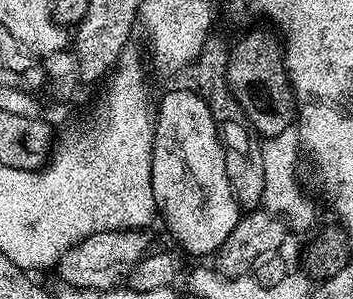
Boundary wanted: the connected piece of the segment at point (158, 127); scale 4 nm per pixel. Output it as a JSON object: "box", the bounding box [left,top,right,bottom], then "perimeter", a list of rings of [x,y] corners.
{"box":[151,88,241,255],"perimeter":[[[191,88],[171,90],[160,100],[157,117],[153,122],[151,148],[151,183],[161,222],[163,220],[171,229],[172,236],[179,241],[180,251],[214,255],[221,248],[221,244],[225,244],[229,232],[233,232],[233,228],[239,223],[241,208],[235,203],[235,197],[229,188],[229,176],[225,176],[225,152],[221,148],[209,104],[201,100],[198,92]]]}

